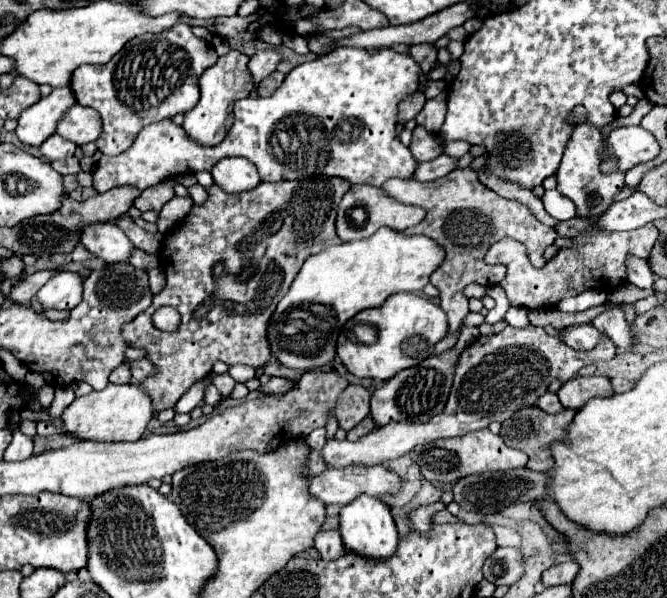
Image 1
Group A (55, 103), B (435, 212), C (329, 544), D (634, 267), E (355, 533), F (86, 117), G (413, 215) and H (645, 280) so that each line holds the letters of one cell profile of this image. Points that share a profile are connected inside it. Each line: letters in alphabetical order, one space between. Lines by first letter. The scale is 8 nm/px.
A
B
C
D H
E
F
G

